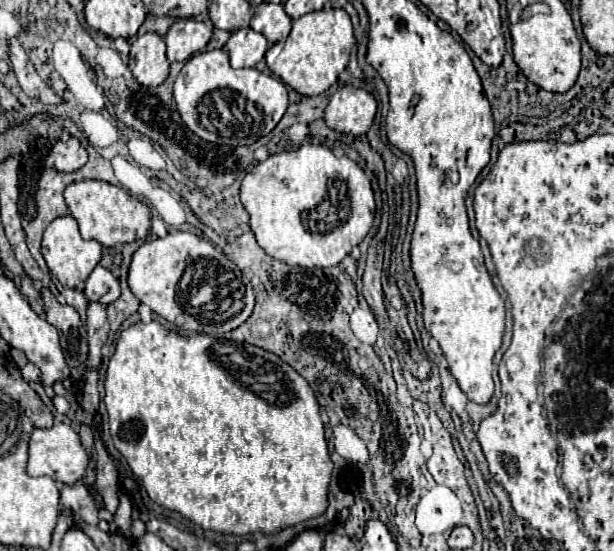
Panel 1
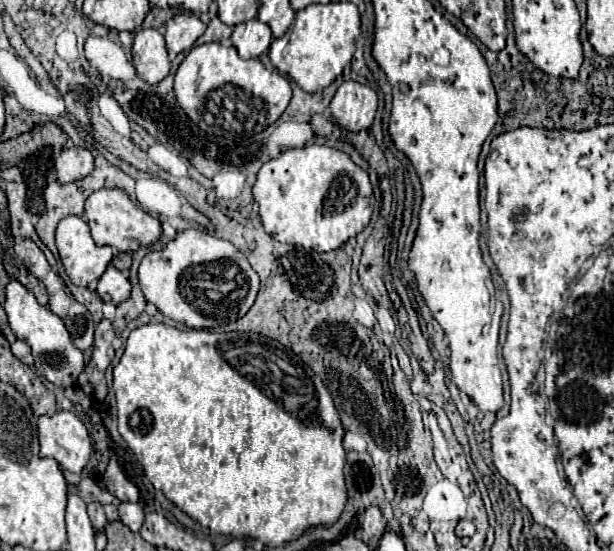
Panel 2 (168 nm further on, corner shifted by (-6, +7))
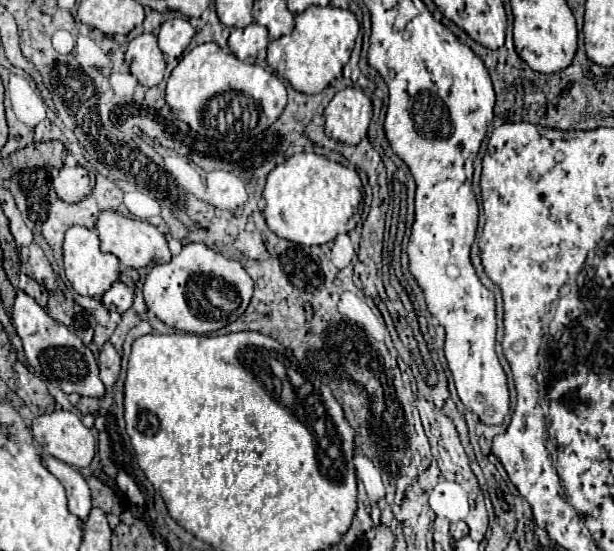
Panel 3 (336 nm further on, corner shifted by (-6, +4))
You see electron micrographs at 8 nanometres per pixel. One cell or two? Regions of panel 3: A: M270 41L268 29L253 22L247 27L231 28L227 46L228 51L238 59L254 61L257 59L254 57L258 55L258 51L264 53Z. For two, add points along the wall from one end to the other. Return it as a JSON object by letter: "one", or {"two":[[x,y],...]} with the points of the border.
{"A":"one"}

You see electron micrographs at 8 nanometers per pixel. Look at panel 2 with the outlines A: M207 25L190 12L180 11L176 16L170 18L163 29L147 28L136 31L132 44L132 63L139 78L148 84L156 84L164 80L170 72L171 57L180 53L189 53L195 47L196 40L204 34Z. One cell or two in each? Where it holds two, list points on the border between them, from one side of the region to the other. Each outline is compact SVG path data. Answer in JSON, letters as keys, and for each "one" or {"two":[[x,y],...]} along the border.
{"A":{"two":[[162,30],[165,48],[171,56]]}}

